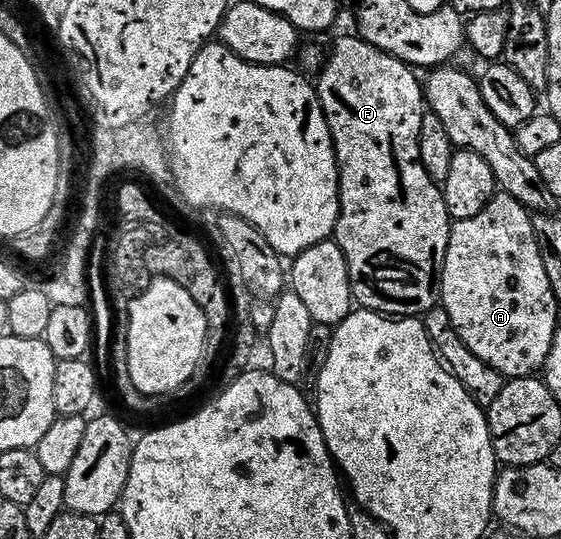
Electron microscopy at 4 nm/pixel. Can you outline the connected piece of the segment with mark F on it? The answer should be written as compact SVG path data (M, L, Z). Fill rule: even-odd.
M353 37L342 38L335 44L334 55L328 58L316 81L318 98L338 158L342 207L332 238L346 259L350 293L361 309L399 319L418 318L435 309L440 302L440 278L436 273L440 246L434 243L434 230L441 228L441 218L444 218L443 191L421 162L424 86L407 63L363 42L361 37Z

